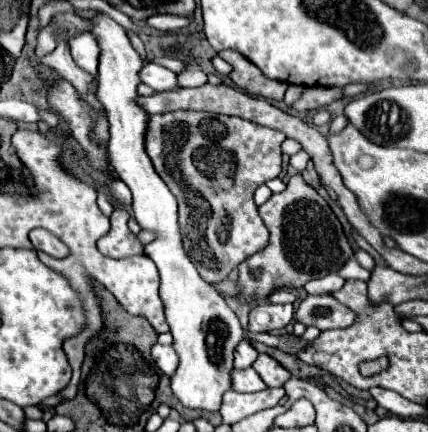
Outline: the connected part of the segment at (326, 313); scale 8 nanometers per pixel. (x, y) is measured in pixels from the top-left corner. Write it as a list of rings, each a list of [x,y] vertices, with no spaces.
[[[306,296],[294,316],[300,324],[316,326],[318,330],[348,328],[356,320],[356,316],[334,296]]]

